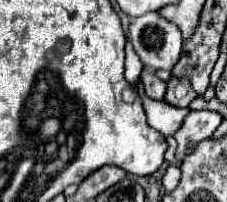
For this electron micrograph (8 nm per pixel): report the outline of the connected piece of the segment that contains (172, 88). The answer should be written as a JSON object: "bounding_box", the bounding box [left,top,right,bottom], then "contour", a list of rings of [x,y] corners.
{"bounding_box":[165,78,195,108],"contour":[[[171,78],[167,82],[167,94],[165,94],[165,102],[177,108],[187,108],[187,104],[195,98],[195,90],[191,88],[191,82],[187,78]]]}

